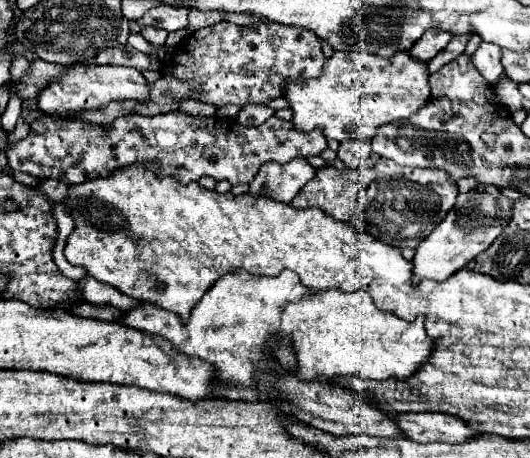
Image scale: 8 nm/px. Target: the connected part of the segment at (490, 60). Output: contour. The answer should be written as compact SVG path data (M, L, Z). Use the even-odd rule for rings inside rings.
M481 42L481 46L477 48L477 52L471 56L475 68L479 70L479 74L489 82L495 84L501 74L503 74L503 64L501 64L501 48Z

